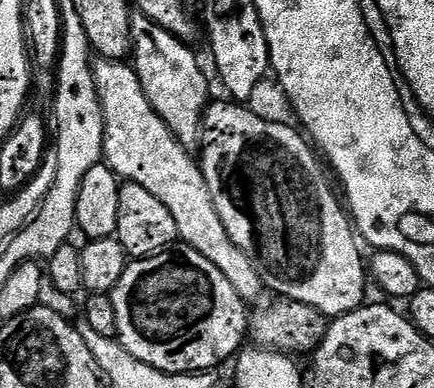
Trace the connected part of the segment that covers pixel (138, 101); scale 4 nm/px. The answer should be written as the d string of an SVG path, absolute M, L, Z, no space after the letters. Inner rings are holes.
M98 58L93 61L92 71L104 122L104 163L123 181L144 186L144 190L164 202L176 222L178 240L187 248L200 250L200 254L232 282L232 290L236 290L242 300L257 301L257 296L264 292L260 274L240 246L228 238L228 230L224 230L224 222L220 222L220 214L216 214L199 161L186 151L172 130L164 126L160 114L152 110L152 102L148 102L133 67L121 60Z

